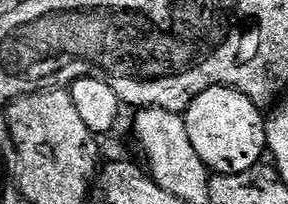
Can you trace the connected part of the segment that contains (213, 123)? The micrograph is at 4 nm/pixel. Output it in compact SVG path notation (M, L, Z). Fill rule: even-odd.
M211 88L194 102L190 102L187 112L183 113L186 134L190 134L190 142L198 158L208 167L212 174L242 174L242 170L250 170L254 165L265 159L268 147L268 129L266 127L265 113L250 98L246 98L233 88Z

